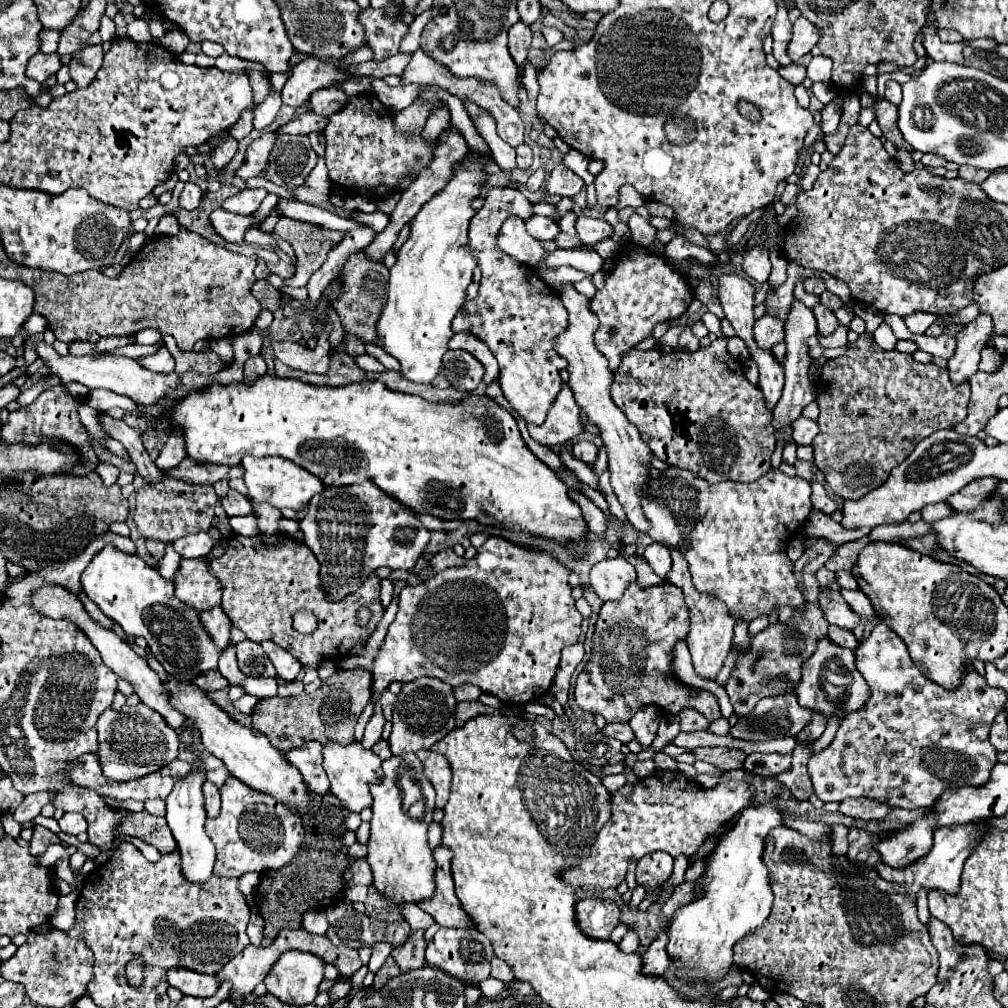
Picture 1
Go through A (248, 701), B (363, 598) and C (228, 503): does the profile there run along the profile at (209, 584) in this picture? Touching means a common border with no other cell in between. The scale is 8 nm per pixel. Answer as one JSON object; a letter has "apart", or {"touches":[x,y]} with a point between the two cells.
{"A":"apart","B":{"touches":[216,580]},"C":"apart"}

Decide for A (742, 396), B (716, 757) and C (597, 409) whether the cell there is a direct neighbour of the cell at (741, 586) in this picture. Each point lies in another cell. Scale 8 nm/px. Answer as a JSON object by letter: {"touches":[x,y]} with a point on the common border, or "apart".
{"A":{"touches":[720,481]},"B":"apart","C":{"touches":[640,504]}}

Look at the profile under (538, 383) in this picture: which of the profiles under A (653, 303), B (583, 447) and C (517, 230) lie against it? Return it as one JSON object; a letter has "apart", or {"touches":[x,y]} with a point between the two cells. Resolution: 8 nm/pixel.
{"A":"apart","B":"apart","C":{"touches":[504,252]}}

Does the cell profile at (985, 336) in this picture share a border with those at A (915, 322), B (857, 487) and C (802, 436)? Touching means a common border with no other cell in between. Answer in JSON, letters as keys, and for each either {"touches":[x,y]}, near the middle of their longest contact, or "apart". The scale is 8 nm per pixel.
{"A":"apart","B":{"touches":[952,380]},"C":"apart"}

